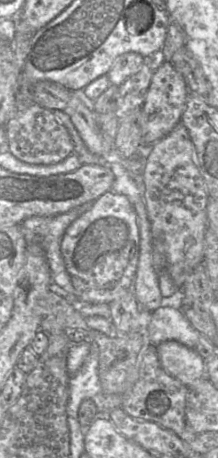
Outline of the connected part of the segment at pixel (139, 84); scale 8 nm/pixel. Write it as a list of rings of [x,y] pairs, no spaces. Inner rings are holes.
[[[145,58],[140,70],[119,86],[119,97],[114,112],[119,119],[128,112],[142,107],[155,69],[151,66],[151,59]]]

